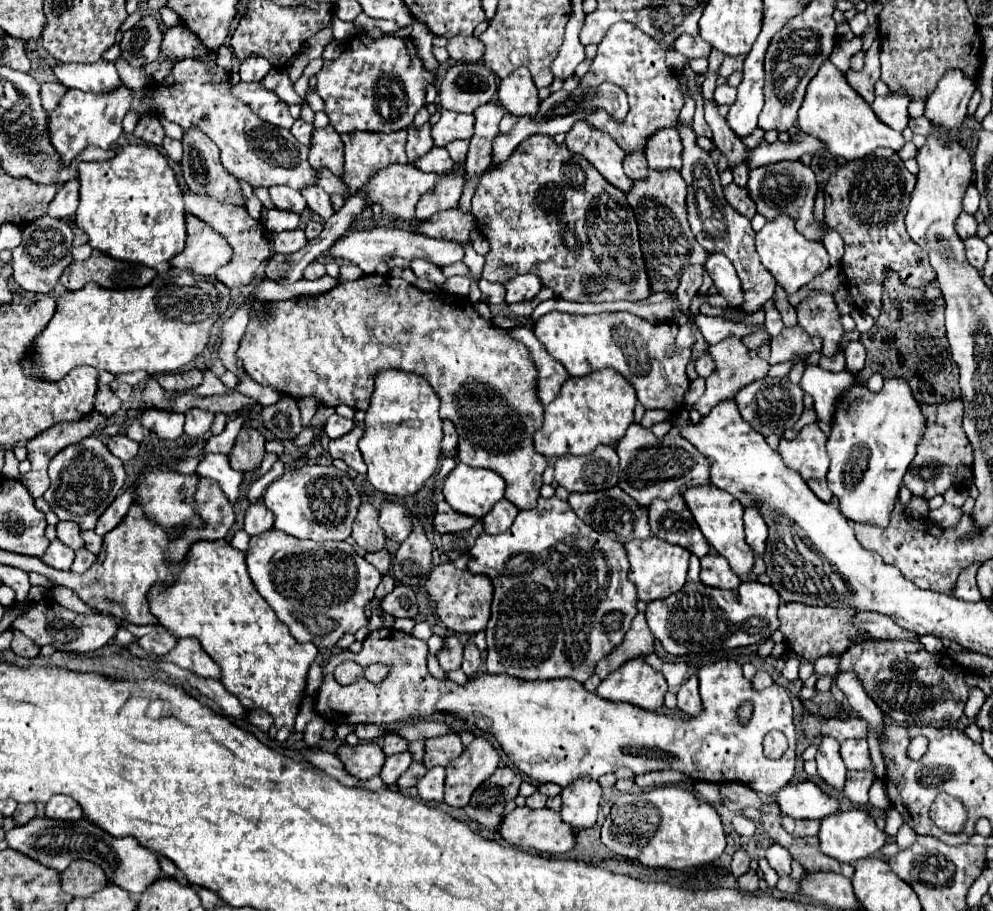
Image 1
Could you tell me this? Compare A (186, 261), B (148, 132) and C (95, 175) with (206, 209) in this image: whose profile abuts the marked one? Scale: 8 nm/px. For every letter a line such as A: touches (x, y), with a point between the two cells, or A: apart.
A: touches (219, 234)
B: apart
C: touches (183, 201)

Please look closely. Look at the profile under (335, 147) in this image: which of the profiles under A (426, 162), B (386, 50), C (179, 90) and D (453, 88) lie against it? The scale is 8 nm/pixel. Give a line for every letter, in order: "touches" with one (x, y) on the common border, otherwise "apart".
A: apart
B: touches (334, 128)
C: touches (308, 159)
D: apart

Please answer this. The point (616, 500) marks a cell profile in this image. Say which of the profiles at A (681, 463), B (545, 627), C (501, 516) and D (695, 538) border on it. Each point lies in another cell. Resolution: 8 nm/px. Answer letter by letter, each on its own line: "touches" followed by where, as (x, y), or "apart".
A: touches (631, 497)
B: touches (591, 526)
C: apart
D: touches (648, 522)

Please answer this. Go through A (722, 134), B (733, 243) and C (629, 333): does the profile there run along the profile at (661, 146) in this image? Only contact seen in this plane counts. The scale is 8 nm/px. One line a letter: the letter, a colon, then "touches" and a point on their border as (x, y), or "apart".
A: apart
B: touches (682, 148)
C: apart

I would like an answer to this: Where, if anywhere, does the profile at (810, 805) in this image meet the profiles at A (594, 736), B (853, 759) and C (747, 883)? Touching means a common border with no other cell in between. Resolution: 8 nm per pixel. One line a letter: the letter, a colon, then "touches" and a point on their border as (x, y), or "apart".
A: touches (782, 788)
B: apart
C: apart

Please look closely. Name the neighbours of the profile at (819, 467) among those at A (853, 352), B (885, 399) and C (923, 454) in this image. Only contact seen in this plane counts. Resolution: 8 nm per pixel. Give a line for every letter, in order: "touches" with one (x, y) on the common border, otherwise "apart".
A: apart
B: touches (828, 457)
C: apart

